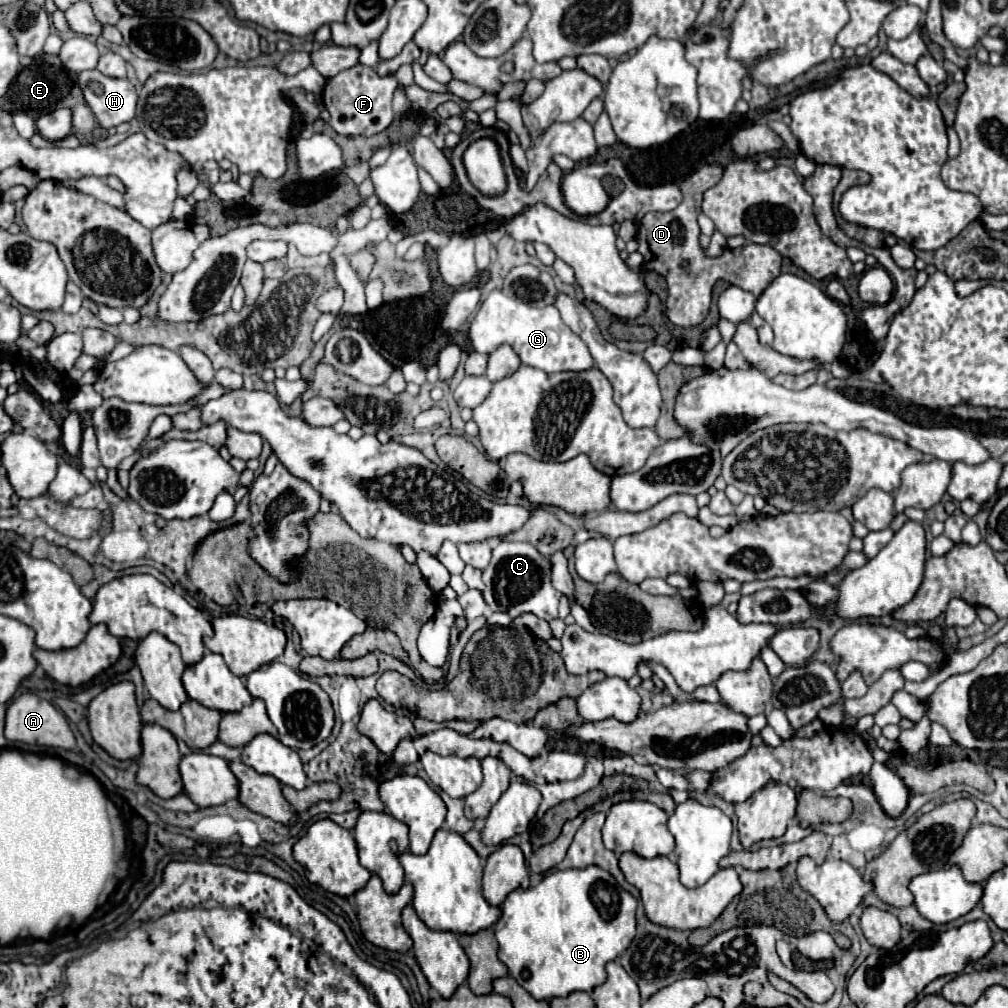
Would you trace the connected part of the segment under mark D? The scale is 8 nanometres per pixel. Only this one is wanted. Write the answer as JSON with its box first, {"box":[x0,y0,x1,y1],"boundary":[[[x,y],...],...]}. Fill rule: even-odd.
{"box":[637,165,781,327],"boundary":[[[703,165],[689,179],[679,183],[683,187],[683,201],[677,209],[667,213],[647,213],[639,221],[637,243],[639,253],[643,255],[643,269],[655,271],[667,281],[667,301],[665,317],[677,327],[695,327],[699,325],[711,305],[711,289],[715,281],[725,279],[731,285],[737,285],[755,297],[759,297],[765,287],[781,273],[781,255],[771,245],[745,243],[737,249],[725,249],[719,257],[709,257],[699,245],[699,225],[697,215],[701,207],[701,187],[713,187],[721,179],[723,169],[719,165]],[[699,191],[699,193],[697,193]],[[689,261],[689,269],[681,269],[681,263]]]}

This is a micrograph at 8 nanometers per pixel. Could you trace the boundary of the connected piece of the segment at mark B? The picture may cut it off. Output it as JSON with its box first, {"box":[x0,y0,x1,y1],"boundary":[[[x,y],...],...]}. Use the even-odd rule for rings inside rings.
{"box":[495,867,637,1001],"boundary":[[[587,867],[583,871],[579,869],[565,869],[565,871],[555,871],[551,875],[547,875],[537,887],[529,887],[529,889],[515,889],[507,895],[507,899],[503,901],[501,905],[501,919],[495,923],[495,937],[499,941],[499,959],[507,965],[509,969],[509,975],[521,985],[525,987],[535,999],[539,1001],[551,1001],[553,997],[567,997],[569,993],[575,993],[575,991],[585,991],[585,993],[591,993],[597,985],[601,985],[607,977],[605,973],[605,965],[613,959],[617,959],[633,941],[635,937],[635,909],[637,909],[637,901],[633,899],[633,895],[629,895],[625,889],[621,889],[617,885],[617,881],[603,869],[599,867]]]}

